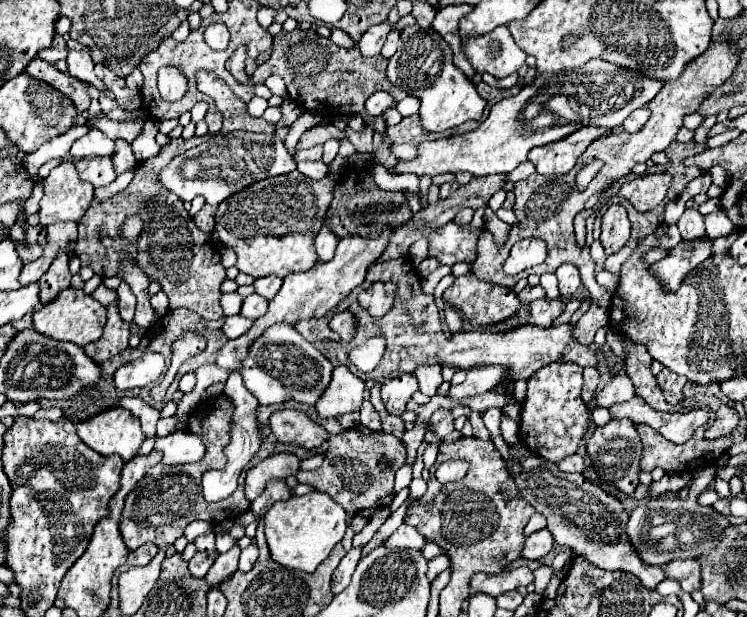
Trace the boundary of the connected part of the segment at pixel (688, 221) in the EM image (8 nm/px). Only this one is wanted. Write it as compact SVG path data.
M696 207L686 209L676 225L678 225L680 235L682 235L684 241L698 239L698 237L704 235L704 219L702 219L702 215L700 215L700 211Z

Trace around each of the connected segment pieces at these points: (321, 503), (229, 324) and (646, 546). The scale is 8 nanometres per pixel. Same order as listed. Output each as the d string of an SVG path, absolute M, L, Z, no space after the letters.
M312 491L302 497L294 495L288 501L278 501L264 515L264 533L272 559L288 569L314 573L332 547L342 541L348 525L346 519L346 511L328 493Z
M232 315L232 317L226 317L226 323L224 323L222 331L228 339L236 339L236 337L244 335L252 327L252 323L254 323L252 319L246 319L242 315Z
M696 493L688 499L648 499L630 513L628 537L636 547L638 555L648 565L666 565L674 559L700 559L716 547L720 533L728 527L728 517L716 513L712 507L702 507L696 503Z

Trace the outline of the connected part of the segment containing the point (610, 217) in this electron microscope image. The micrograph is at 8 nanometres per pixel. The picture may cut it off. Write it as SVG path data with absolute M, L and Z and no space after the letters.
M610 205L602 215L602 235L600 241L604 245L606 255L620 251L630 237L630 221L626 209L622 205Z

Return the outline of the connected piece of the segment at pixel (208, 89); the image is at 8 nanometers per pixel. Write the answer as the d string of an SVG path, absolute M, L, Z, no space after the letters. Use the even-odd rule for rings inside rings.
M198 71L196 73L196 87L210 95L216 103L216 107L220 109L220 113L224 115L224 125L222 125L222 133L230 133L230 131L254 131L254 133L272 134L276 125L264 121L262 117L252 117L248 113L248 107L242 99L238 99L230 87L216 75L210 75L210 71Z

